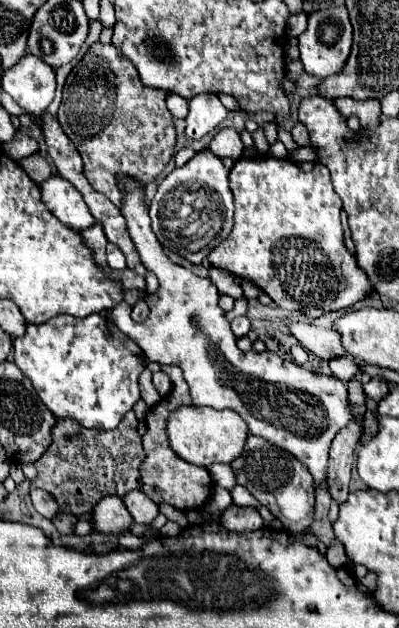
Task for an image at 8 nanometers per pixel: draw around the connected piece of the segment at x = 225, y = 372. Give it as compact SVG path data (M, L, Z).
M120 177L120 187L126 191L120 211L126 219L130 239L134 241L144 267L158 275L160 289L148 297L150 315L144 323L132 321L132 307L128 303L114 307L110 311L110 319L142 349L148 361L178 365L184 371L194 405L230 407L238 411L248 423L252 435L264 437L272 445L280 445L282 449L294 453L298 461L310 469L316 485L320 485L326 479L328 449L334 435L338 429L348 425L348 421L362 419L364 407L348 405L348 385L336 377L312 373L272 351L240 351L236 347L230 321L218 307L220 293L216 285L210 279L198 277L172 263L162 251L162 245L150 227L144 185L132 181L130 177Z

